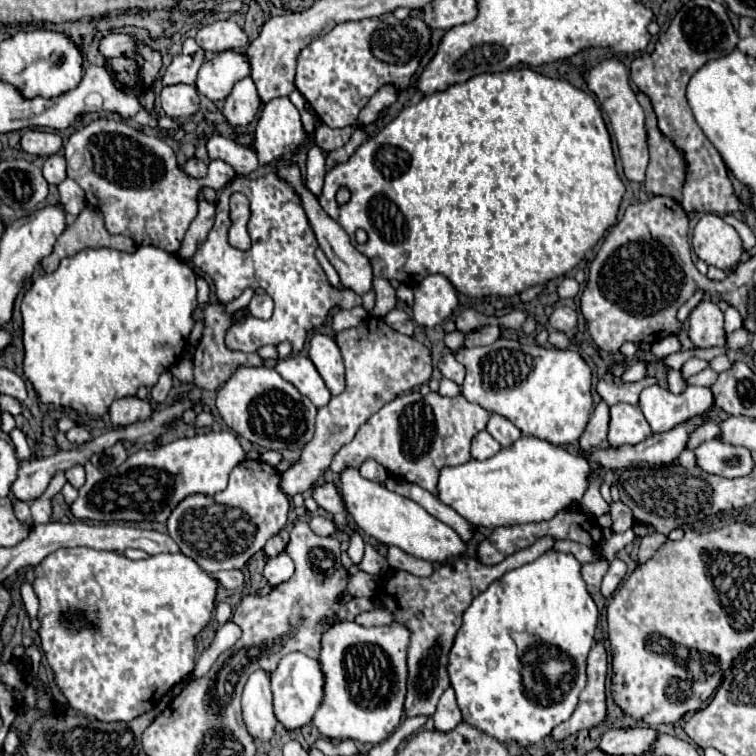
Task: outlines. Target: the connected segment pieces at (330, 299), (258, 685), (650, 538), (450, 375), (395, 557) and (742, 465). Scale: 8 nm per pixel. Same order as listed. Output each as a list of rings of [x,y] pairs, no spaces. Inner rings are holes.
[[[269,171],[267,175],[259,177],[259,179],[249,179],[243,175],[237,175],[219,195],[217,199],[217,215],[215,215],[215,225],[209,231],[207,239],[203,243],[199,243],[195,255],[193,255],[193,263],[195,267],[199,267],[205,275],[209,275],[213,279],[215,285],[215,293],[217,299],[221,303],[229,303],[233,299],[237,299],[247,287],[263,287],[275,301],[275,311],[273,317],[265,322],[258,322],[257,318],[248,317],[243,323],[235,323],[229,327],[227,335],[225,335],[225,343],[229,349],[233,351],[257,351],[263,345],[277,345],[281,341],[289,341],[293,353],[299,353],[305,347],[307,335],[311,331],[317,331],[319,327],[325,325],[329,313],[335,307],[357,307],[361,305],[361,297],[357,293],[353,293],[351,289],[335,289],[329,281],[327,275],[323,271],[323,267],[319,265],[317,257],[315,257],[315,249],[317,249],[317,239],[307,223],[305,211],[303,207],[299,207],[299,199],[295,199],[293,189],[281,181],[273,171]],[[231,193],[245,193],[251,201],[251,219],[249,219],[249,235],[251,235],[251,249],[249,251],[239,251],[237,247],[231,247],[227,241],[227,211],[229,211],[229,195]]]
[[[255,671],[243,689],[243,721],[255,739],[269,741],[275,733],[275,713],[273,713],[273,697],[271,683],[265,671]]]
[[[649,533],[641,539],[641,547],[639,547],[639,563],[645,563],[647,559],[651,559],[655,555],[655,551],[667,541],[665,535],[661,533]]]
[[[447,353],[447,355],[439,361],[439,371],[443,373],[443,377],[455,381],[457,385],[461,385],[463,379],[465,379],[465,367],[463,367],[461,363],[457,363],[451,353]]]
[[[389,547],[387,561],[389,561],[389,565],[393,569],[401,569],[401,571],[407,571],[407,573],[417,575],[417,577],[429,577],[433,573],[433,565],[429,561],[417,559],[413,555],[407,555],[399,547]]]
[[[705,441],[695,449],[697,465],[713,475],[721,475],[727,479],[745,477],[753,471],[751,451],[745,447],[731,447],[721,441]]]

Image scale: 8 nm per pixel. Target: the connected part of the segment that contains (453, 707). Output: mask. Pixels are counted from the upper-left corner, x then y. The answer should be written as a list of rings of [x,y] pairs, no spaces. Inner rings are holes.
[[[449,687],[441,699],[439,699],[439,705],[437,705],[437,711],[433,715],[433,725],[435,725],[435,731],[453,731],[457,725],[461,723],[461,711],[457,707],[457,701],[455,701],[455,695],[453,695],[453,689]]]

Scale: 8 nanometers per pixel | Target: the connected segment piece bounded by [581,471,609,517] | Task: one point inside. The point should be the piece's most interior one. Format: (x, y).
(592, 503)

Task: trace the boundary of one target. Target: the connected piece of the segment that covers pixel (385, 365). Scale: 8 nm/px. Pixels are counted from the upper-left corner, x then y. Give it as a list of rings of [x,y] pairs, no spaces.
[[[367,317],[359,327],[339,331],[335,335],[335,341],[345,361],[347,387],[341,395],[331,397],[329,405],[317,411],[313,439],[303,447],[297,465],[291,465],[285,473],[281,473],[279,487],[283,487],[283,493],[287,493],[289,497],[293,497],[295,493],[309,491],[325,475],[325,469],[329,467],[333,455],[355,437],[357,429],[373,413],[377,413],[385,403],[389,403],[397,395],[427,383],[433,371],[433,359],[429,349],[413,337],[393,331],[379,317]]]

